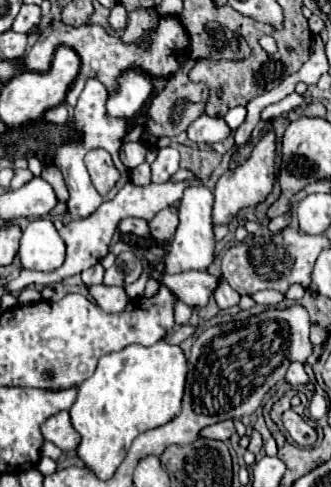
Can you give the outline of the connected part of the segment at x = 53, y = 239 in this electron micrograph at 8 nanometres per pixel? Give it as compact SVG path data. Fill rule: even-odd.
M35 218L27 224L21 238L19 258L23 268L51 272L63 264L65 244L57 234L51 218Z

